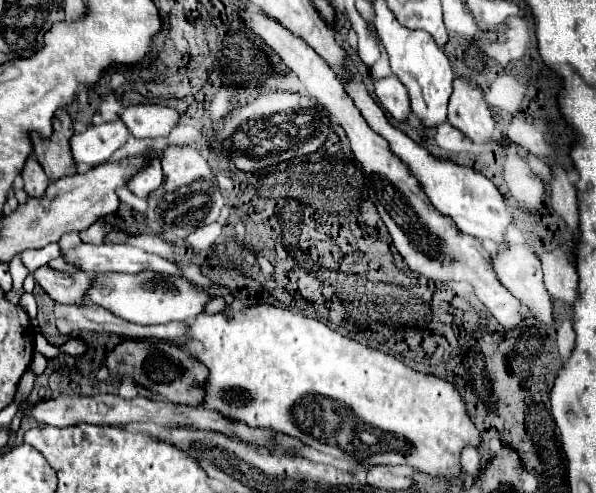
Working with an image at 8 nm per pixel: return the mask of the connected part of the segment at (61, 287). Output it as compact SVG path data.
M41 266L35 270L35 282L41 284L41 288L61 304L85 304L87 302L87 288L95 282L95 274L87 274L83 270L75 274L57 272L49 266Z

